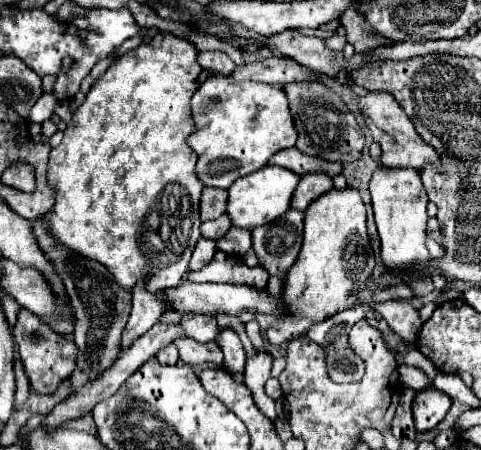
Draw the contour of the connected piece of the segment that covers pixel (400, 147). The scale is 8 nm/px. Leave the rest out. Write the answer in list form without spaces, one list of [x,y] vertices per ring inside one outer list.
[[[367,93],[365,97],[359,97],[359,109],[367,123],[367,127],[373,133],[373,141],[381,145],[381,165],[385,167],[413,167],[421,169],[427,161],[439,163],[439,157],[429,145],[423,143],[419,133],[415,131],[413,123],[407,119],[405,111],[397,105],[397,101],[389,93]]]

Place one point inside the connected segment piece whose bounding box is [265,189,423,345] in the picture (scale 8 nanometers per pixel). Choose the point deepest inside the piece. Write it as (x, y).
(335, 263)

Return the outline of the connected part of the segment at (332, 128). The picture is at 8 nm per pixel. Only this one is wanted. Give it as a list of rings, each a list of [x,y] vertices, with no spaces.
[[[289,83],[285,93],[291,101],[293,119],[299,133],[297,149],[301,153],[339,163],[355,163],[361,159],[365,147],[363,129],[357,125],[353,113],[337,93],[327,89],[323,83]]]

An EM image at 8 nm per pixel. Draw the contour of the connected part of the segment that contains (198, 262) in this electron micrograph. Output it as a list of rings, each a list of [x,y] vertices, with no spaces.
[[[201,237],[201,239],[197,241],[197,245],[195,245],[193,257],[191,257],[191,261],[189,261],[189,269],[191,269],[191,271],[197,271],[197,269],[205,267],[205,263],[209,263],[209,259],[213,259],[215,251],[217,251],[217,241]]]

